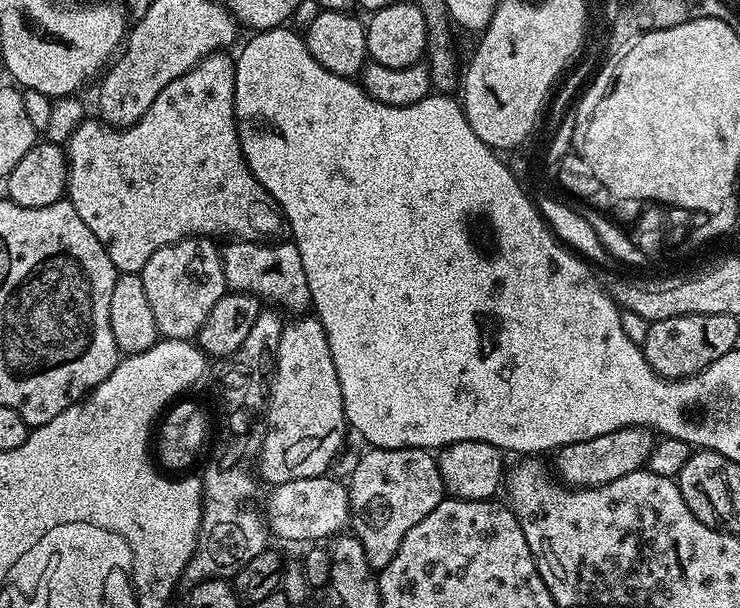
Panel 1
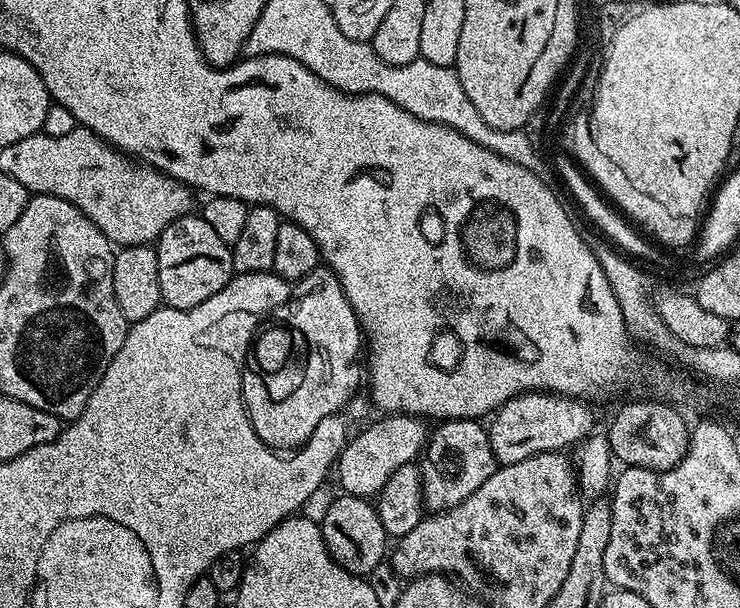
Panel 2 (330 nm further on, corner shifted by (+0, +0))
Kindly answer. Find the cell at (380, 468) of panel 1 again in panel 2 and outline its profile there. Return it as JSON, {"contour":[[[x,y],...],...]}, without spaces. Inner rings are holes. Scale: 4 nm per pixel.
{"contour":[[[479,419],[446,420],[435,427],[431,429],[426,445],[428,461],[419,465],[420,477],[424,479],[424,506],[432,514],[444,512],[470,498],[470,494],[474,494],[498,467],[494,450],[490,448],[487,427]]]}

